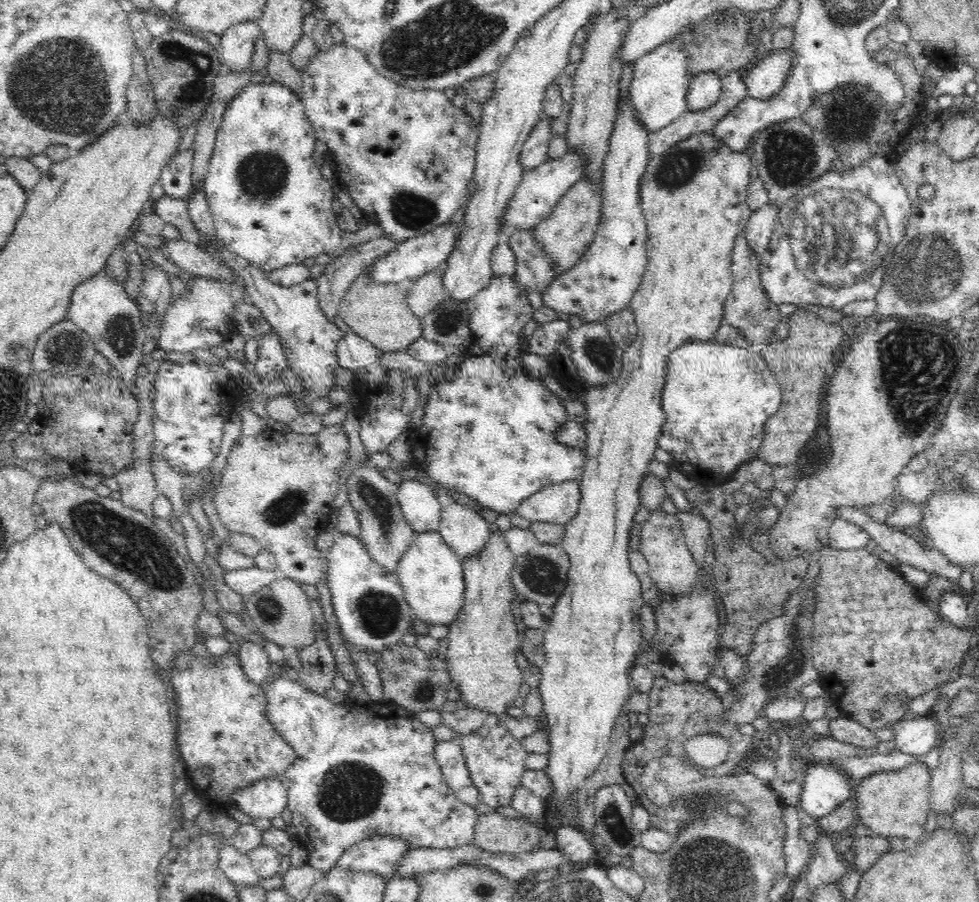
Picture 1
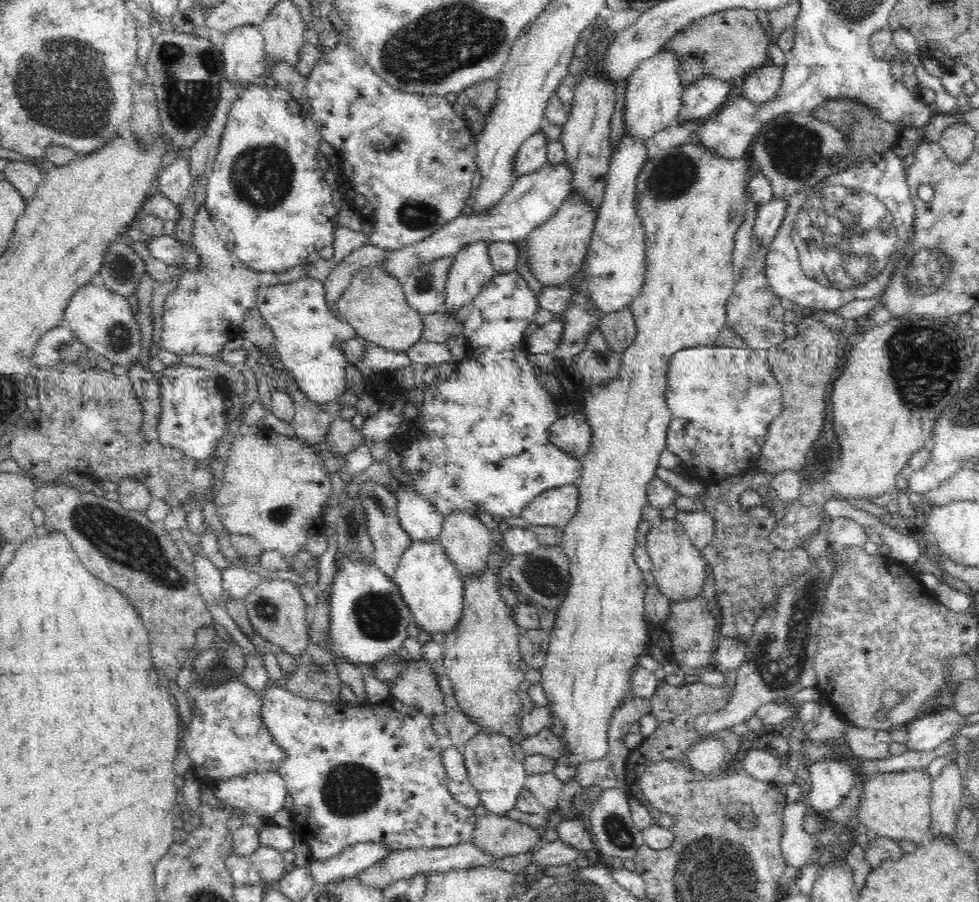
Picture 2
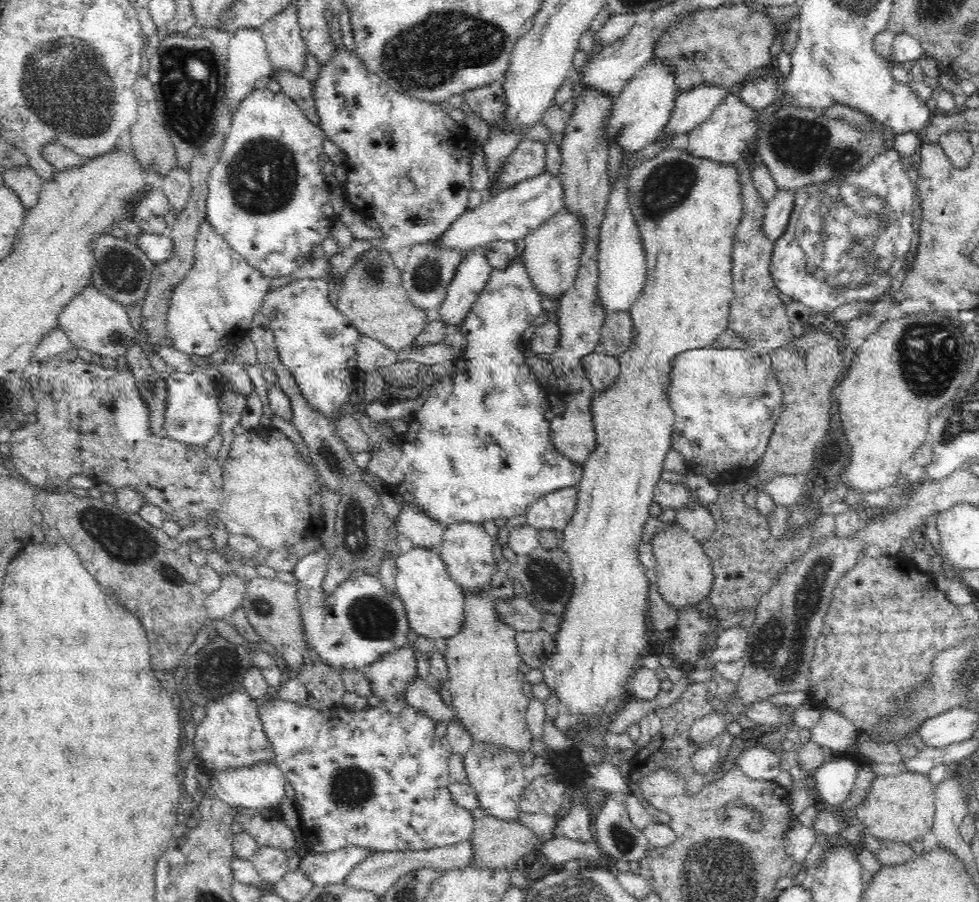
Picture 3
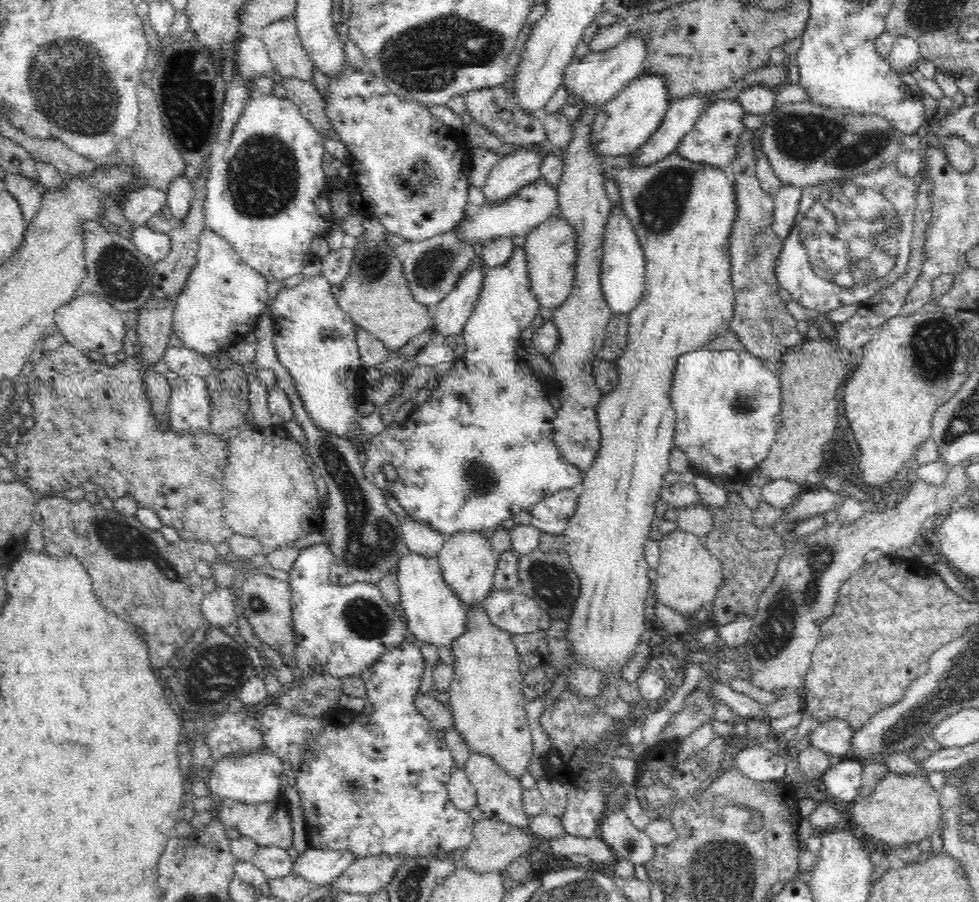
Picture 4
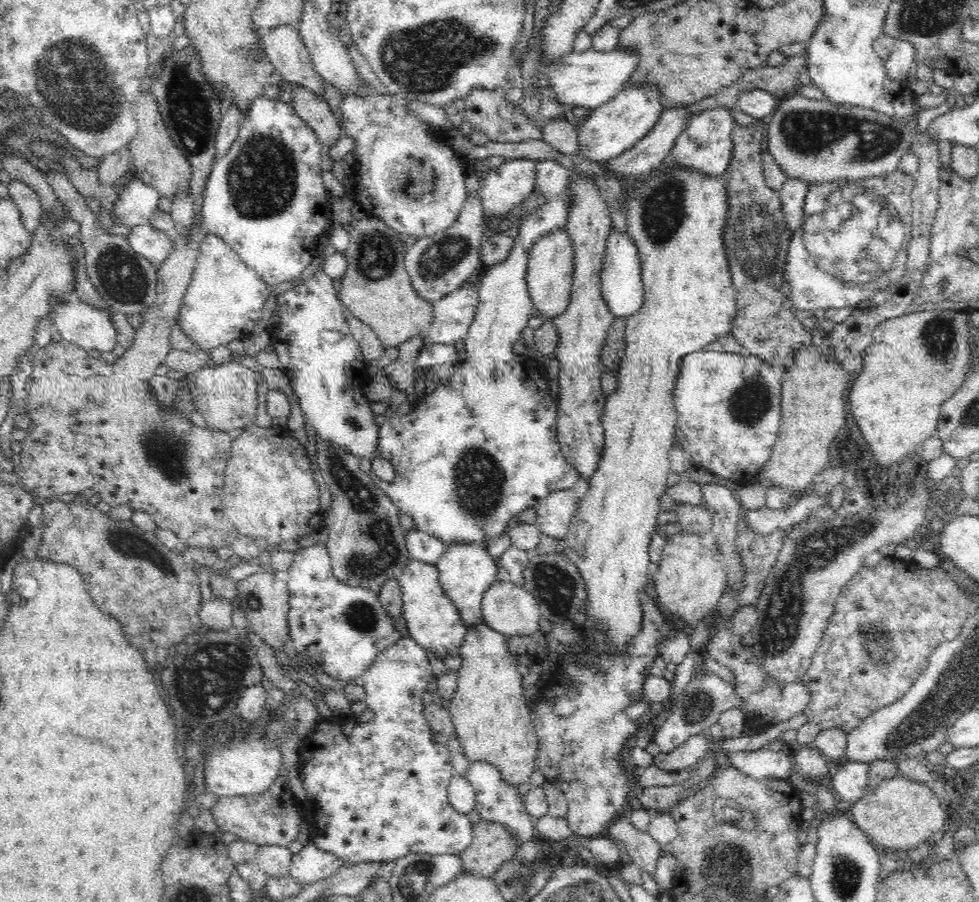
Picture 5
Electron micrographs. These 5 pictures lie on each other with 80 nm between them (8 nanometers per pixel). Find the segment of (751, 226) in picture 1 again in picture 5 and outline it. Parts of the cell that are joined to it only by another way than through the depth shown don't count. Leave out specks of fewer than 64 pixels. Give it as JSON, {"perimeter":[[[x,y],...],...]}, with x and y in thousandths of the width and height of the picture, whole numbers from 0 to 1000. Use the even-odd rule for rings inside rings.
{"perimeter":[[[807,197],[796,211],[803,257],[810,258],[815,252],[819,252],[823,241],[820,233],[826,206],[824,200]]]}

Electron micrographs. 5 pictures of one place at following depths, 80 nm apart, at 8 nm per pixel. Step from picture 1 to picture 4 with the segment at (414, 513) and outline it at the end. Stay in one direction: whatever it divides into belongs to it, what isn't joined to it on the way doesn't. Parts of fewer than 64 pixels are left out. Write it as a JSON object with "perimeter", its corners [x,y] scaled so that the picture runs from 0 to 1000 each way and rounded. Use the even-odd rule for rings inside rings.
{"perimeter":[[[421,572],[410,576],[409,591],[420,612],[435,616],[443,616],[453,606],[455,594],[447,591],[441,583],[431,582]]]}

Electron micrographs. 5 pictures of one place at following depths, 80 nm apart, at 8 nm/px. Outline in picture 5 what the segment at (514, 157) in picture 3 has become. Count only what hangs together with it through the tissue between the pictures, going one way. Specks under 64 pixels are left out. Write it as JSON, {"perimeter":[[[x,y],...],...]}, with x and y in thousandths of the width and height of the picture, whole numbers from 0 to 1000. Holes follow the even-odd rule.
{"perimeter":[[[537,175],[517,176],[511,184],[501,187],[489,208],[495,241],[498,245],[515,244],[519,236],[532,227],[532,224],[545,212],[549,178]]]}

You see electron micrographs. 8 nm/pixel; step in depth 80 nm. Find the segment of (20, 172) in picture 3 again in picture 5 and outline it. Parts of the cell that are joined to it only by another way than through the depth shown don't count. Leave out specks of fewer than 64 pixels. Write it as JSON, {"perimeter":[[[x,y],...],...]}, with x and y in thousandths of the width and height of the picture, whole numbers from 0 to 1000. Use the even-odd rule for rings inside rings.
{"perimeter":[[[12,198],[6,205],[9,208],[9,217],[20,234],[25,252],[34,259],[35,255],[40,252],[41,241],[44,238],[40,217],[35,210],[22,201]]]}

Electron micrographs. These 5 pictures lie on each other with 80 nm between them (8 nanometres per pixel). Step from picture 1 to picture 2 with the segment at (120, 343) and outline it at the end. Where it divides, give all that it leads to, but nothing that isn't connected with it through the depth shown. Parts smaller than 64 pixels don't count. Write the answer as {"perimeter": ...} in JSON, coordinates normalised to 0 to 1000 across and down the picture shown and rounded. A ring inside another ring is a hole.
{"perimeter":[[[100,304],[73,328],[64,355],[94,390],[107,395],[121,406],[128,406],[133,410],[135,401],[140,399],[145,390],[145,369],[131,333],[108,319]]]}

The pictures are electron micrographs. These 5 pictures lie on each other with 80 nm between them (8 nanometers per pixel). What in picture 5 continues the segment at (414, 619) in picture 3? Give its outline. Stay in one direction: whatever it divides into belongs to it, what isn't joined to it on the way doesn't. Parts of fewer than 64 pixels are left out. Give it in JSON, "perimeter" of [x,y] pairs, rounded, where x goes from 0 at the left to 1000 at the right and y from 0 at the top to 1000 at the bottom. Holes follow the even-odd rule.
{"perimeter":[[[420,619],[411,631],[407,645],[411,654],[410,691],[413,701],[431,718],[443,723],[451,732],[456,729],[457,725],[468,725],[477,696],[470,680],[466,677],[464,667],[458,664],[451,653],[445,626]]]}

